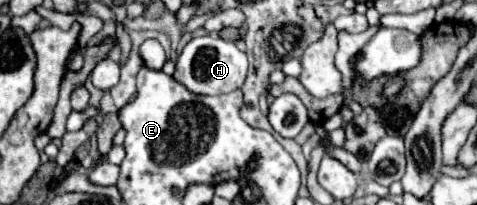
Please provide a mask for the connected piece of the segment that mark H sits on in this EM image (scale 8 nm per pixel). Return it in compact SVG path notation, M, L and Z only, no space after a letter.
M212 32L200 38L192 38L184 46L176 62L174 78L194 94L226 94L238 90L244 84L246 72L248 72L246 54L240 52L234 42L222 40L216 32Z

